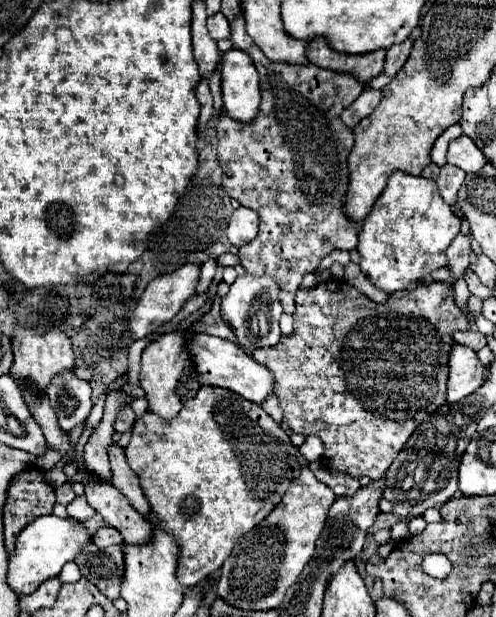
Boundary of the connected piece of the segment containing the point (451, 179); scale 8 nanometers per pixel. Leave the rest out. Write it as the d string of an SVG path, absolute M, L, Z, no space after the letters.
M448 163L440 167L440 175L438 175L438 179L436 179L436 185L438 185L438 189L440 189L442 199L444 199L450 207L458 207L458 209L460 209L460 205L458 205L458 189L462 187L464 179L466 179L466 173L464 173L462 169L450 167Z

